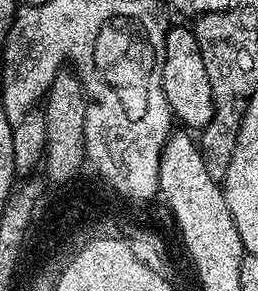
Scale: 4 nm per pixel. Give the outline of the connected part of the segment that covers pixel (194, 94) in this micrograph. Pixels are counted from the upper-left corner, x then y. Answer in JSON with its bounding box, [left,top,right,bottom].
[161,24,213,131]

